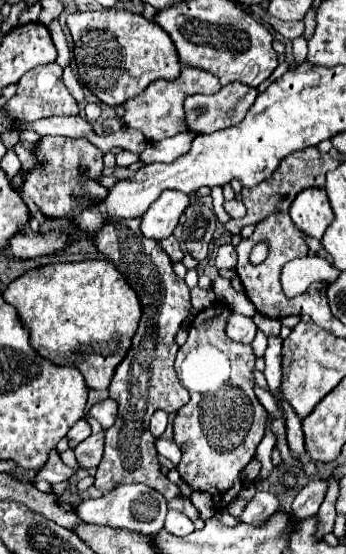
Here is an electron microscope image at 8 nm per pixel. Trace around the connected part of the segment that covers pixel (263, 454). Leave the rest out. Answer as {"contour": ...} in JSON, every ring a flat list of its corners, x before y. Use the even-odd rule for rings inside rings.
{"contour":[[269,415,269,421,267,421,267,435,265,435,263,441,259,443,257,455,255,455,255,459,261,461,261,465,263,465,259,477,267,477,267,475,271,473,271,469,273,469,273,463,271,463,271,451,273,451,273,447,275,447,275,437,273,437,273,433,271,433,271,429,269,429,269,423,271,423,271,415]]}

